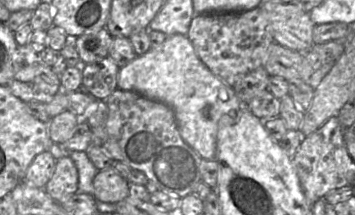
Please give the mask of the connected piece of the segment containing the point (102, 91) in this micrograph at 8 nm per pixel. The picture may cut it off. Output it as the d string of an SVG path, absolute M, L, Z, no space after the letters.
M108 56L83 65L82 84L95 100L106 100L118 87L120 67Z

